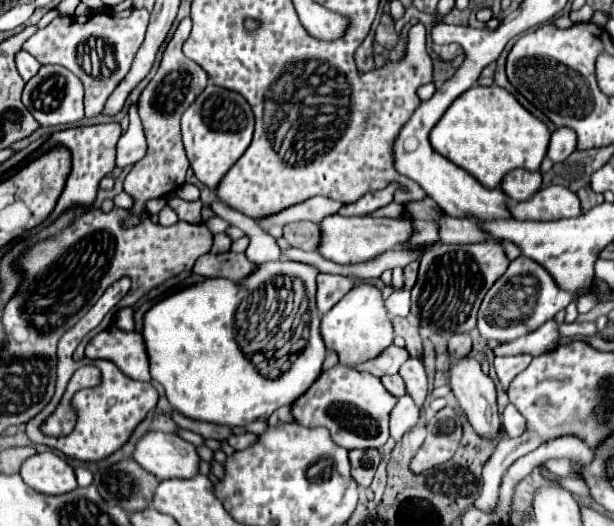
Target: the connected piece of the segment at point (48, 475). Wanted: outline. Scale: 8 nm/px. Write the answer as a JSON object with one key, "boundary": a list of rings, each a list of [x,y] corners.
{"boundary":[[[51,451],[29,457],[19,473],[29,487],[47,495],[61,495],[77,487],[73,467]]]}

